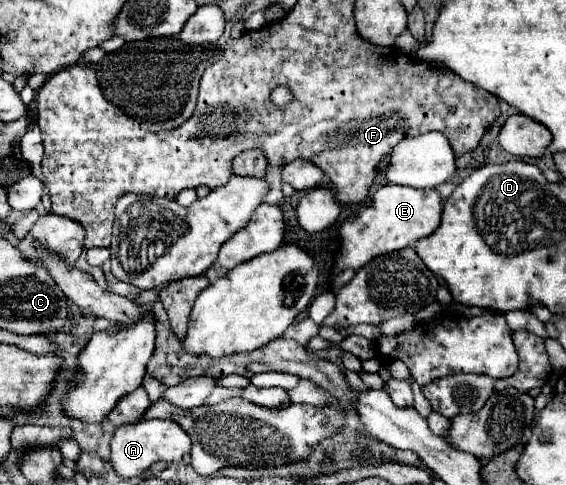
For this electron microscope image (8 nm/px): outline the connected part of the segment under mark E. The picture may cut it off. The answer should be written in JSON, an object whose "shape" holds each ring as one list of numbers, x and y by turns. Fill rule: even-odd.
{"shape":[[385,184,381,186,369,200,369,204,363,204,353,216,349,216,341,228,341,258,339,258,339,270,359,270,365,266,365,262,373,260,375,256,397,252,401,248,407,248,409,244,429,236,437,230,441,220,441,198,435,190,417,190,417,188,405,188,397,184]]}

